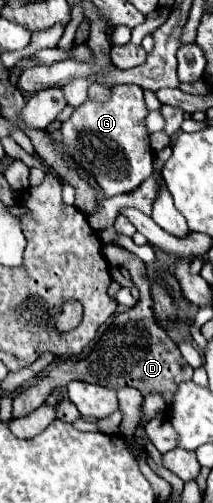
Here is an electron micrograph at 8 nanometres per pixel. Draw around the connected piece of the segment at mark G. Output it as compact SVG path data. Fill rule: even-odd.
M115 85L107 101L87 99L61 125L65 155L75 159L79 169L97 181L103 197L131 193L153 173L153 149L145 127L147 113L141 87Z

